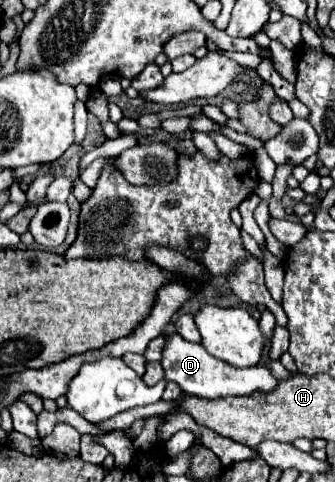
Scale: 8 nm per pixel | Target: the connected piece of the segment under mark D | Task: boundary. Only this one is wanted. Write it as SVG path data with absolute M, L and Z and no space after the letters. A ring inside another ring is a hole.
M178 333L166 335L160 363L164 367L168 381L178 383L184 393L208 397L208 399L230 397L230 395L250 395L254 391L272 391L278 383L266 367L258 367L258 365L248 367L248 369L232 367L232 365L212 357L200 343L190 343L184 337L180 337Z

